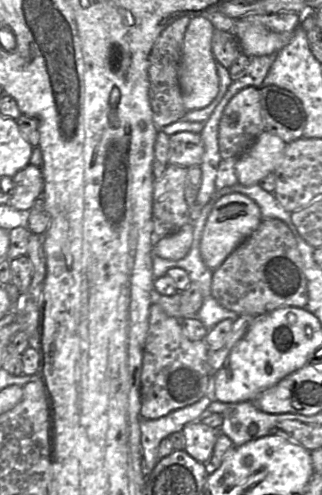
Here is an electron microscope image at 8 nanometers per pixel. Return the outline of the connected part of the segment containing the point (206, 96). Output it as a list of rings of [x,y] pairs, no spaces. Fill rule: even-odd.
[[[205,16],[192,18],[186,28],[179,79],[183,104],[187,111],[206,107],[214,100],[219,91],[219,76],[211,47],[214,31],[215,27]]]

